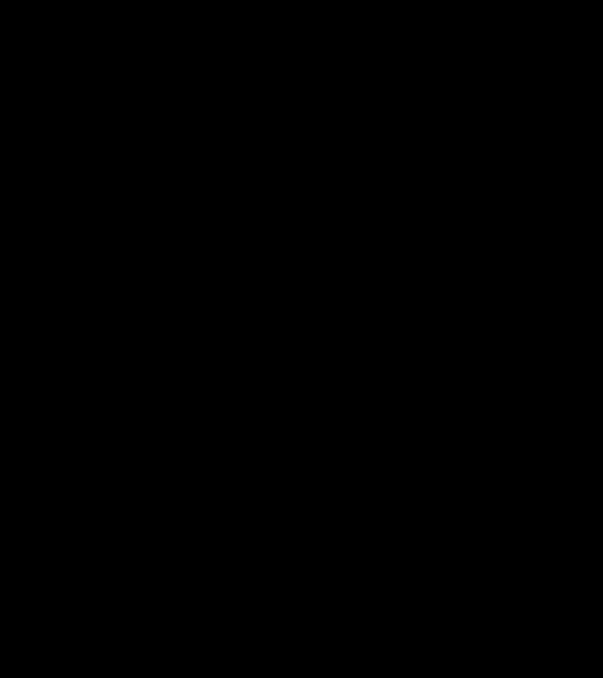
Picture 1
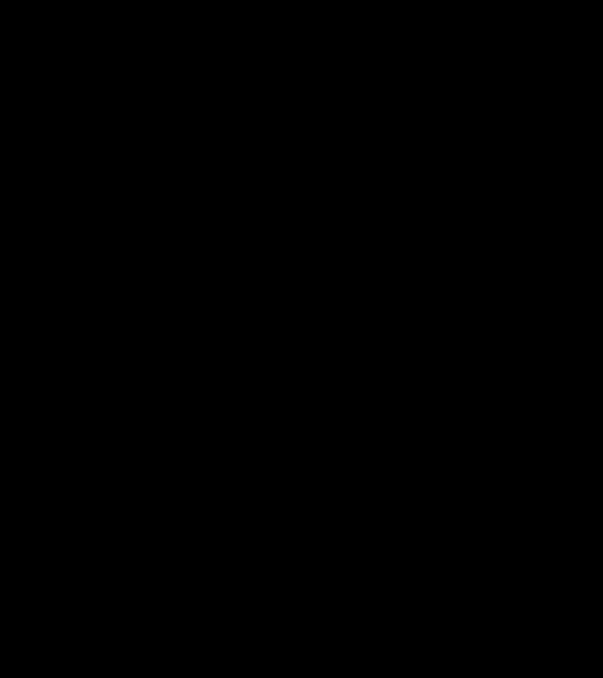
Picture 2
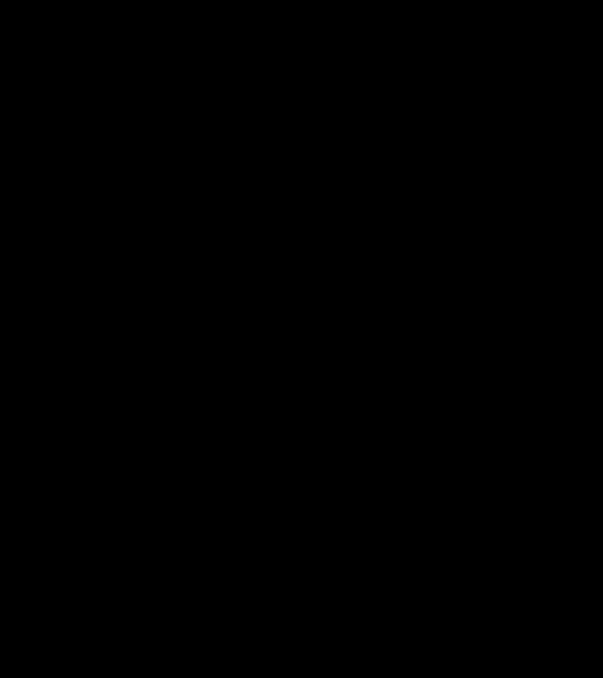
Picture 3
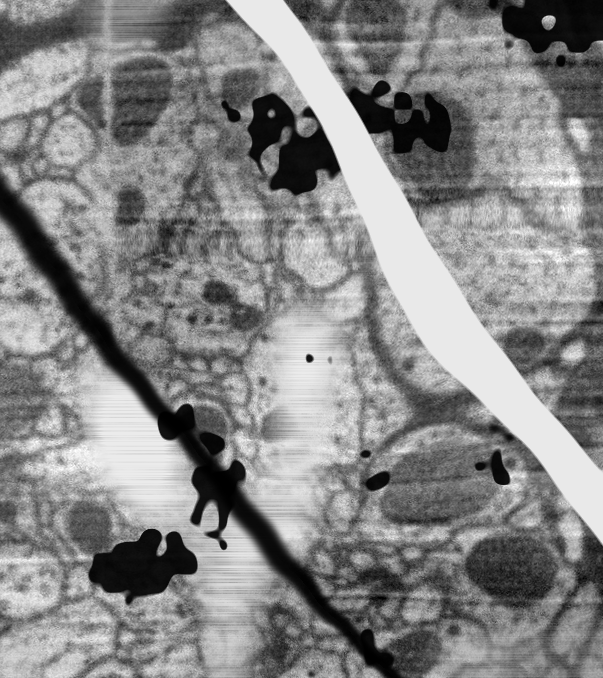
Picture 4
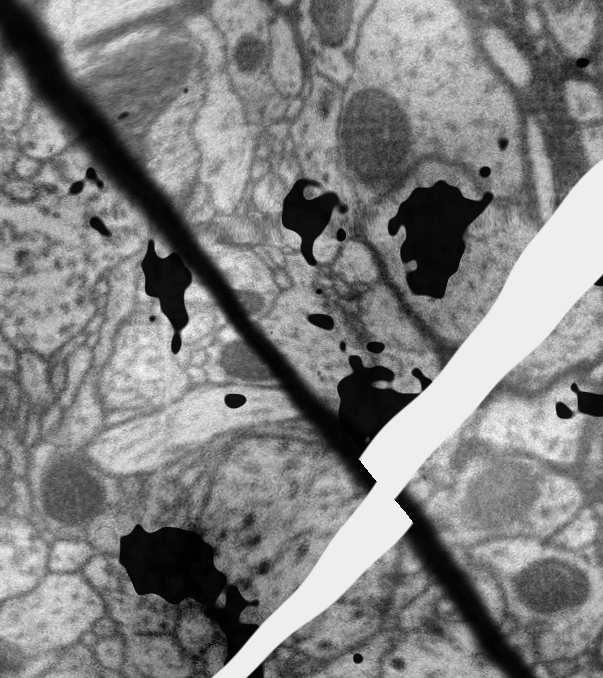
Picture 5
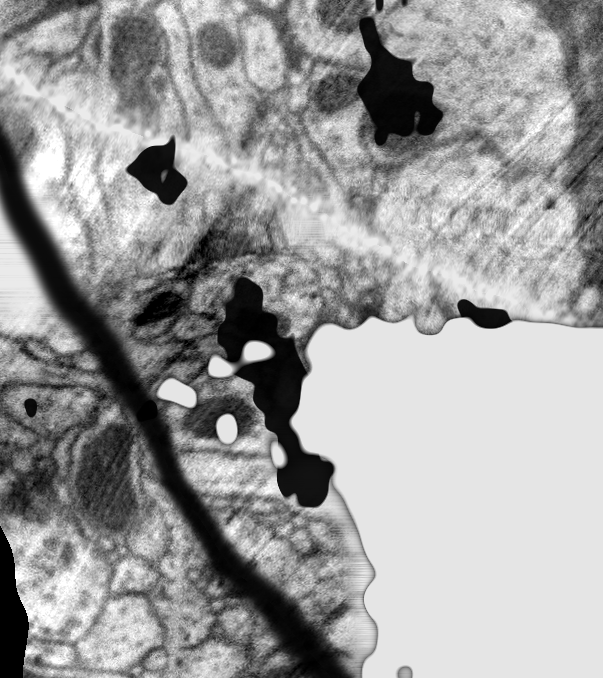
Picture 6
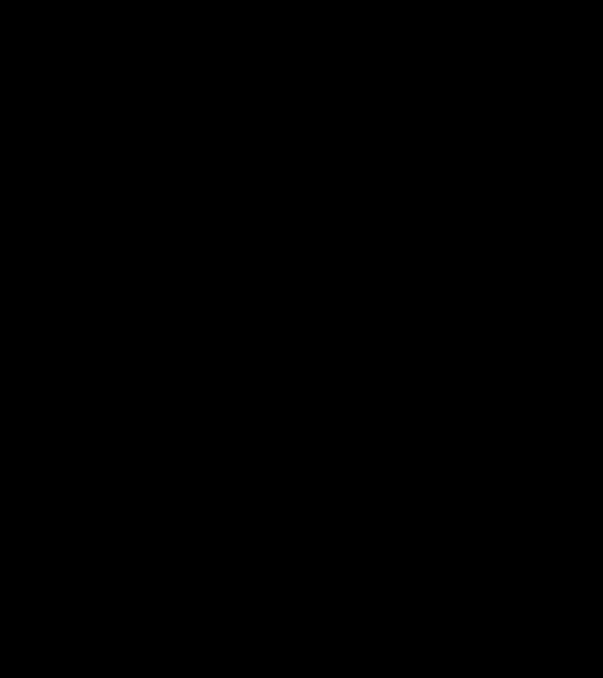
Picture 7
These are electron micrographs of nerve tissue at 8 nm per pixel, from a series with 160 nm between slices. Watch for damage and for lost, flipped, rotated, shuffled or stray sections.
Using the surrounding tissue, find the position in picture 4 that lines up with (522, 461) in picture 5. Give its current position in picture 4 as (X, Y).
(478, 447)

